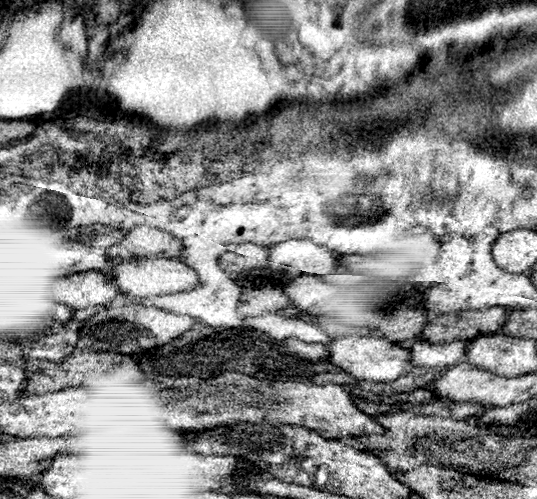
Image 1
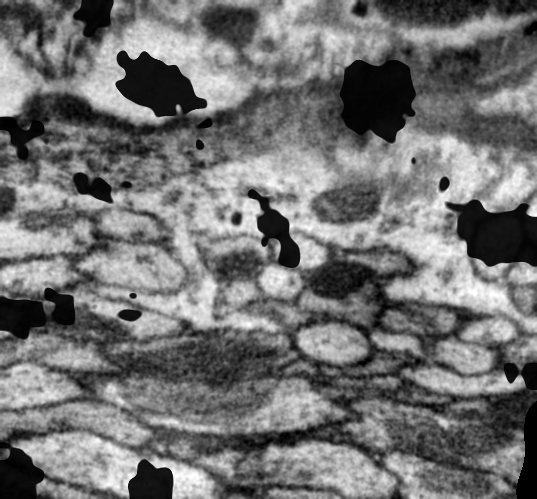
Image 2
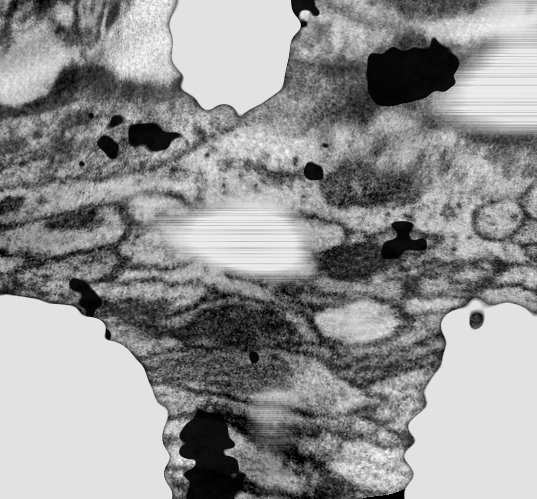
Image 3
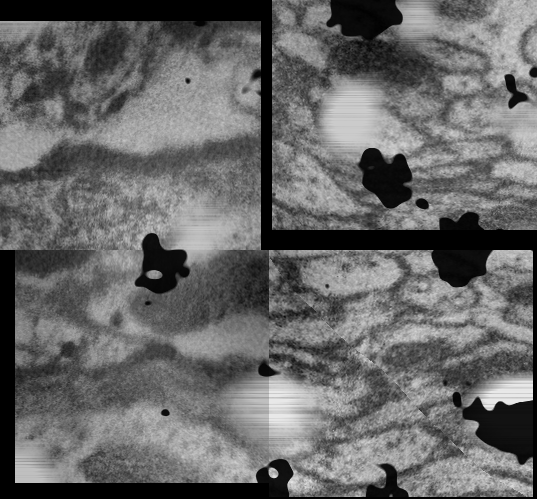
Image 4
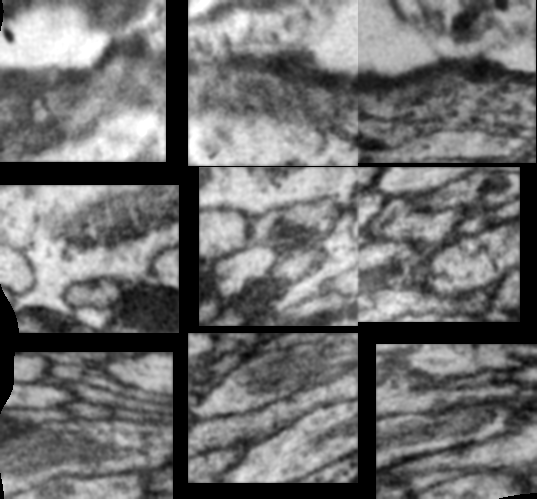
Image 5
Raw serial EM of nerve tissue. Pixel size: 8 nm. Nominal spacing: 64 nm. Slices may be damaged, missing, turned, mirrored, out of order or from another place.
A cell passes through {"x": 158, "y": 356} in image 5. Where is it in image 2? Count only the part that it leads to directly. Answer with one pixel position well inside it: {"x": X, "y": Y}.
{"x": 336, "y": 344}

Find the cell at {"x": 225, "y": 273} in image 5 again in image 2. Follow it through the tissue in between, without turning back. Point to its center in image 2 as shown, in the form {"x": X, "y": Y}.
{"x": 284, "y": 284}

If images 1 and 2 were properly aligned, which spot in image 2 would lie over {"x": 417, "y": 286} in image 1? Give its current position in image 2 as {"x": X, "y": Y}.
{"x": 359, "y": 273}

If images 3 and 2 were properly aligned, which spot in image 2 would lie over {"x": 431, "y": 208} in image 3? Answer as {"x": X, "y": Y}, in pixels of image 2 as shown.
{"x": 433, "y": 224}

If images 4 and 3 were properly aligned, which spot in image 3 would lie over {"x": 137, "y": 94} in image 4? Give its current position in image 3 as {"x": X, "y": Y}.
{"x": 129, "y": 10}

